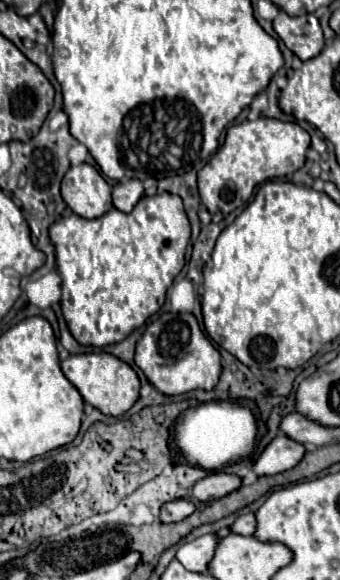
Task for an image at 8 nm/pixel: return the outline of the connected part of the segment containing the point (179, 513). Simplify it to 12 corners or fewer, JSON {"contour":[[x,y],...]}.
{"contour":[[184,499],[166,503],[160,519],[178,523],[196,511],[196,505]]}

